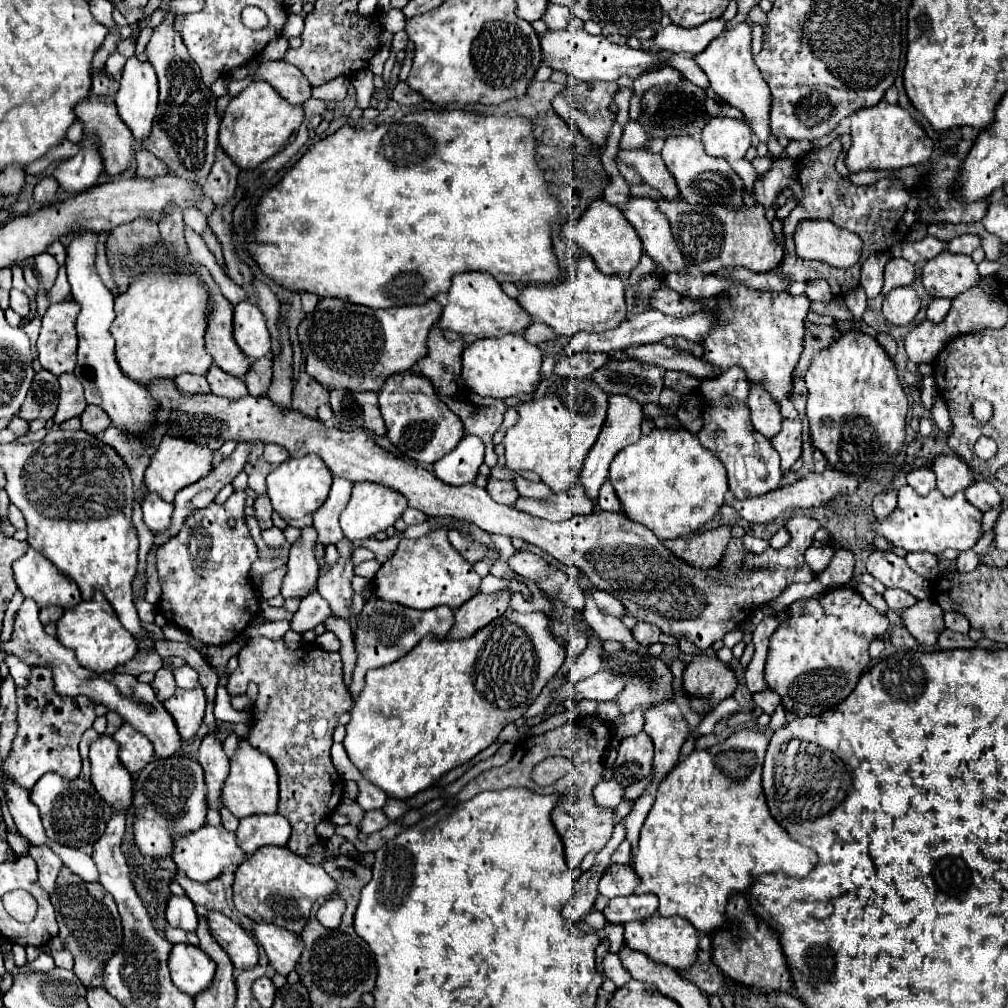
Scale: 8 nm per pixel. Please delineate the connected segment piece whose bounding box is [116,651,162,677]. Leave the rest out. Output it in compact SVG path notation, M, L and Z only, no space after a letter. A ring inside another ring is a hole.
M152 651L152 653L136 653L136 657L134 659L130 659L126 665L120 665L120 667L116 667L116 671L120 671L120 673L130 673L130 675L140 675L140 673L144 673L144 671L152 671L152 673L156 673L158 669L162 667L162 659L160 659L160 655L156 653L156 651Z

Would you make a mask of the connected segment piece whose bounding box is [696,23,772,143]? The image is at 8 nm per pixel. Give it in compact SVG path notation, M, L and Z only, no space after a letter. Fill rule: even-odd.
M738 23L734 29L726 29L726 33L720 33L704 53L696 57L696 63L700 69L708 75L710 87L714 93L726 101L728 105L742 111L744 121L752 129L752 133L758 137L758 141L768 143L770 139L770 107L772 107L772 93L762 79L760 69L754 65L752 53L750 53L750 25Z

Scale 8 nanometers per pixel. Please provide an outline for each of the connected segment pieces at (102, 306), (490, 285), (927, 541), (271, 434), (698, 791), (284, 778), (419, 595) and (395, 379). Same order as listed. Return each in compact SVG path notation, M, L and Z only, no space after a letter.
M80 229L74 233L72 243L68 245L68 257L66 257L66 271L68 271L68 281L72 285L72 299L80 305L80 315L76 321L76 331L78 331L78 361L74 375L84 387L86 401L92 405L102 407L112 423L118 427L138 433L150 425L152 421L152 397L148 397L146 389L126 377L116 361L116 349L114 349L114 339L110 335L110 323L114 321L114 293L102 283L98 269L96 269L96 245L98 245L98 233L92 233L88 229Z
M462 273L452 279L448 291L448 305L442 309L438 327L450 329L460 335L474 335L478 339L502 337L508 333L522 333L530 325L532 317L518 305L516 299L508 297L500 283L486 273Z
M904 485L898 491L898 505L892 515L882 523L874 521L874 529L894 547L900 547L904 551L940 553L944 549L956 549L958 553L962 553L972 549L982 537L982 511L970 505L964 493L944 497L938 489L934 489L926 497L920 497L910 485Z
M152 379L146 389L158 401L154 417L162 435L206 445L212 451L220 449L228 439L260 439L264 443L286 447L290 457L316 453L322 457L332 475L354 483L368 481L390 487L402 493L410 507L416 507L430 517L452 515L454 519L470 519L488 533L520 537L538 545L548 555L584 573L592 587L612 593L638 621L654 623L662 629L662 633L684 637L700 649L708 649L714 641L722 639L724 633L738 629L738 625L750 617L752 609L756 609L760 603L776 599L786 585L796 581L808 583L814 579L814 573L804 563L804 551L812 545L814 533L822 527L814 517L792 515L786 519L784 527L792 539L778 551L768 547L762 555L752 557L752 553L742 547L740 539L732 539L720 565L712 569L694 569L674 557L648 527L624 517L622 513L598 511L592 515L576 515L568 521L552 523L512 509L510 505L496 503L492 497L488 497L486 489L474 483L460 487L446 485L424 467L406 463L384 451L364 431L344 433L334 427L328 429L318 419L304 417L292 409L278 409L266 397L248 395L230 401L212 393L184 395L176 389L172 379Z
M740 729L732 733L724 743L718 743L704 751L692 751L658 785L656 801L640 831L638 853L634 855L630 865L640 875L640 887L634 893L658 895L658 913L662 917L684 917L702 935L710 935L718 929L724 929L732 937L738 937L740 929L732 929L732 923L726 917L726 905L734 893L748 893L756 877L764 873L782 871L792 877L806 877L816 867L816 853L810 847L796 843L774 821L766 807L760 779L766 747L768 737L762 731Z
M262 635L250 637L248 643L238 653L238 669L228 675L226 689L232 697L244 695L248 683L258 685L258 699L252 713L252 729L248 735L248 743L266 753L278 771L280 777L280 801L278 813L284 815L292 825L292 835L288 841L288 849L296 855L306 855L308 847L318 841L316 825L328 819L342 799L342 781L332 765L330 747L332 747L332 731L338 725L338 715L352 709L352 695L342 681L342 659L338 653L328 653L318 645L306 645L298 649L288 649L284 639L268 639Z
M436 529L420 539L402 539L398 543L394 555L382 563L382 569L374 577L374 593L412 609L448 605L456 611L462 603L480 593L480 575L474 571L474 565L450 545L446 529Z
M410 371L388 377L384 387L378 393L380 411L388 429L390 441L412 461L432 465L440 461L446 453L456 449L464 437L462 423L458 417L436 397L430 381L422 375L412 375Z

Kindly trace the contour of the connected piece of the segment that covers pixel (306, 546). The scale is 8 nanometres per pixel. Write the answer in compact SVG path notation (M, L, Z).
M302 529L302 537L290 549L288 573L282 581L280 595L284 599L302 599L310 595L318 581L318 561L314 559L316 531Z

